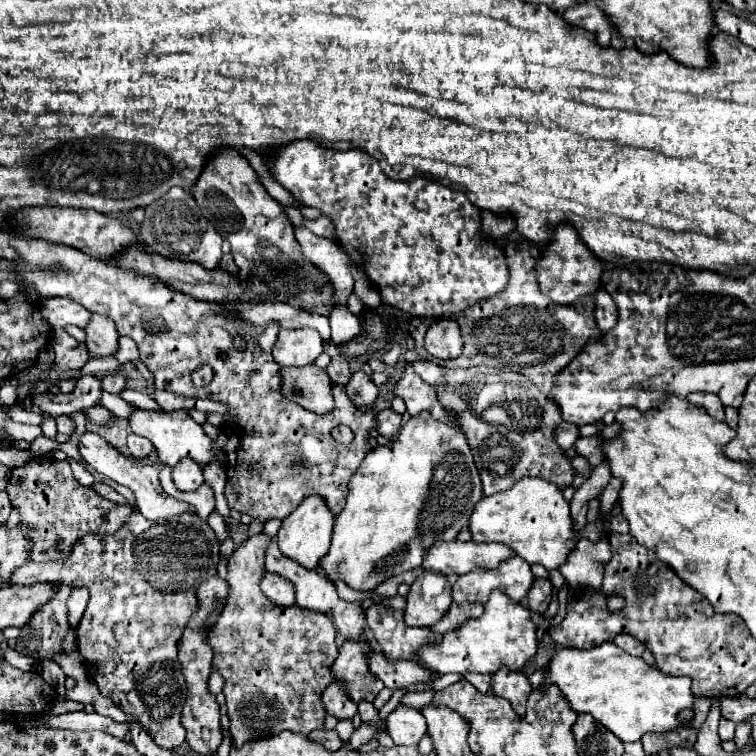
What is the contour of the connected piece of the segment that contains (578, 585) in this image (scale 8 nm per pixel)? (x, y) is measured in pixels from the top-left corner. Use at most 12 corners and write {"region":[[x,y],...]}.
{"region":[[581,539],[559,571],[573,589],[599,591],[607,539]]}

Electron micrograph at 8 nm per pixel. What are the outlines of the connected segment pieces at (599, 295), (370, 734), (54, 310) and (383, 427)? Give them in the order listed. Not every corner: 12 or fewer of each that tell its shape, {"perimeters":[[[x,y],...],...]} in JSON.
{"perimeters":[[[605,287],[595,291],[595,321],[603,333],[617,323],[617,305]],[[363,723],[353,731],[349,745],[359,749],[375,739],[375,727]],[[65,297],[41,301],[43,319],[53,327],[85,327],[89,311]],[[393,409],[377,413],[379,435],[391,439],[401,429],[401,415]]]}

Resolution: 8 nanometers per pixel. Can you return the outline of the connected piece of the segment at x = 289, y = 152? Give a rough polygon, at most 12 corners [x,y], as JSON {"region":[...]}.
{"region":[[269,147],[271,177],[411,317],[505,291],[481,209],[361,149]]}

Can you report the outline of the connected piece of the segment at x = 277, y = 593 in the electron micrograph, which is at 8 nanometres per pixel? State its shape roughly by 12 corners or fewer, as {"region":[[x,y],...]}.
{"region":[[271,571],[261,575],[273,603],[295,605],[293,585]]}

